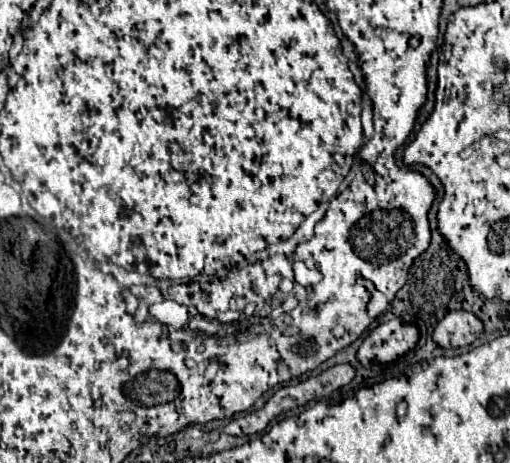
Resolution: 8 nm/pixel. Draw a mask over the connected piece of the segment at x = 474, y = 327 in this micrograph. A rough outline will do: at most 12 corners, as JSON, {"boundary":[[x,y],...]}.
{"boundary":[[454,310],[432,338],[440,348],[462,348],[482,334],[474,314]]}

